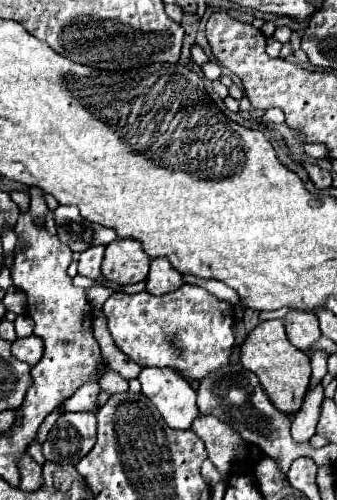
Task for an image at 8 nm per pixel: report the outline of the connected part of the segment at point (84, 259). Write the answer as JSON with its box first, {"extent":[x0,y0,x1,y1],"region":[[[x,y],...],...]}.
{"extent":[79,246,119,288],"region":[[[95,246],[95,248],[89,248],[81,254],[79,258],[79,274],[81,276],[87,276],[91,280],[95,280],[97,284],[101,286],[107,286],[107,288],[119,288],[115,282],[107,280],[103,274],[101,274],[101,260],[103,260],[103,252],[105,248],[103,246]]]}

